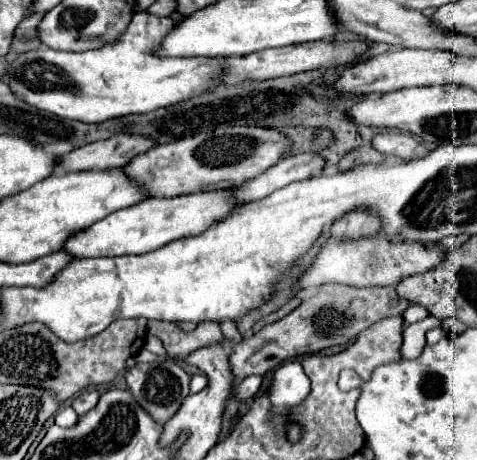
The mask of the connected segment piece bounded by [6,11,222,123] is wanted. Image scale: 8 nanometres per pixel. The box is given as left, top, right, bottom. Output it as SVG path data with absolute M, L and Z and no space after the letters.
M146 11L136 13L128 29L114 43L106 43L100 49L78 53L36 49L16 55L8 63L6 85L18 99L40 111L84 123L148 113L184 101L194 93L206 91L214 83L222 71L222 59L154 57L152 51L172 27L174 21L170 17L154 17Z

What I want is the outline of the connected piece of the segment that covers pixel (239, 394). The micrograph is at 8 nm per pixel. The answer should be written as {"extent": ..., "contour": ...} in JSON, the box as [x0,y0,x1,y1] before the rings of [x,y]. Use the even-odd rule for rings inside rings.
{"extent":[234,375,262,399],"contour":[[[250,375],[250,377],[246,377],[238,383],[238,387],[234,389],[234,393],[236,393],[234,397],[236,399],[250,399],[260,391],[260,387],[262,387],[262,377],[260,375]]]}

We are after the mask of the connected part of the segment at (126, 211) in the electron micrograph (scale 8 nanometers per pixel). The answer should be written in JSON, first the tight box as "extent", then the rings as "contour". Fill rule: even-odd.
{"extent":[64,191,236,259],"contour":[[[210,191],[210,193],[194,193],[194,195],[180,195],[170,199],[144,199],[132,207],[118,209],[104,217],[102,221],[96,221],[92,227],[76,231],[68,237],[64,243],[64,251],[76,259],[86,257],[116,257],[116,255],[140,255],[154,249],[160,249],[162,245],[180,239],[180,237],[192,237],[202,233],[208,225],[214,221],[220,221],[226,217],[236,203],[232,201],[232,191]]]}

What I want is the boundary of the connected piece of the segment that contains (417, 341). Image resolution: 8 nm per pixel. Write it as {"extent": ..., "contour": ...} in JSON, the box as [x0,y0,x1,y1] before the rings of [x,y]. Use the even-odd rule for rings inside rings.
{"extent":[402,315,440,359],"contour":[[[428,315],[424,321],[418,321],[404,328],[404,337],[402,343],[402,357],[404,359],[412,359],[412,357],[418,357],[420,355],[420,349],[424,347],[424,333],[428,329],[434,329],[434,327],[440,327],[440,319]]]}

